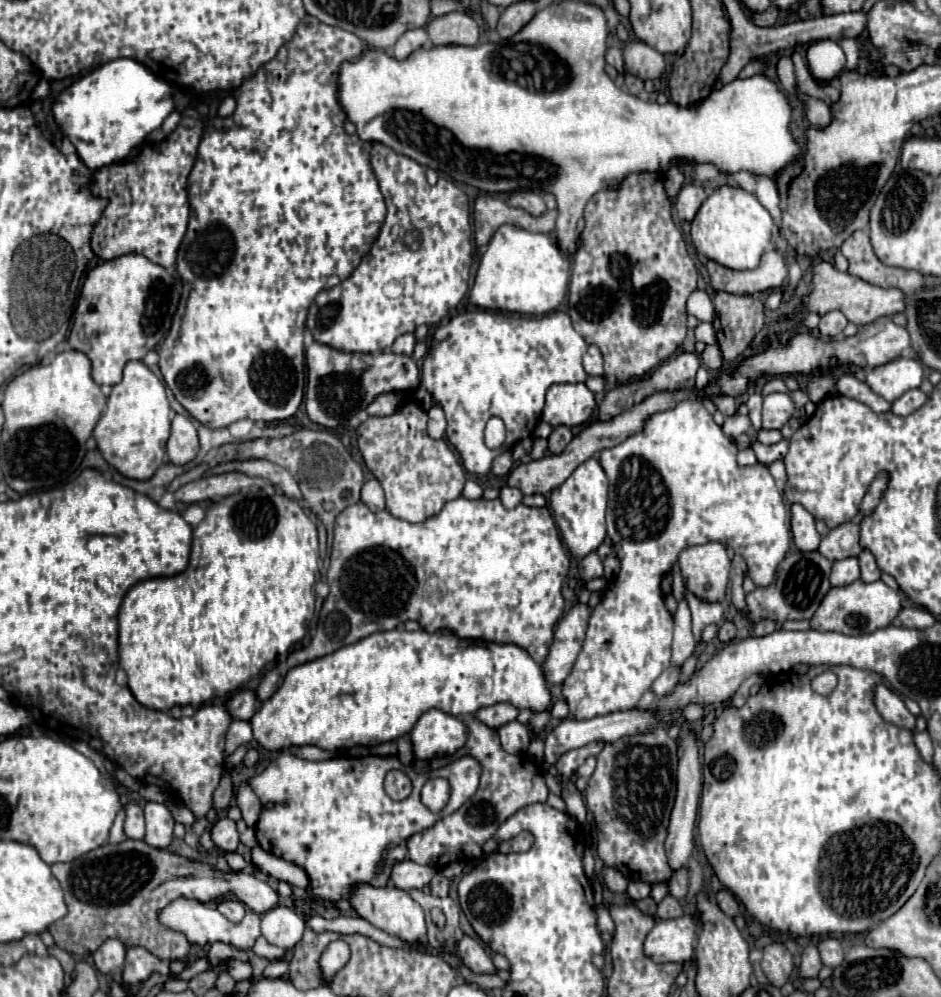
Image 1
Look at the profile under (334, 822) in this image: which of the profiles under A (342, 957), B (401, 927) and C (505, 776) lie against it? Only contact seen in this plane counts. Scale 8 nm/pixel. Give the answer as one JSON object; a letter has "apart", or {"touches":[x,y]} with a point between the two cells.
{"A":"apart","B":{"touches":[369,885]},"C":{"touches":[457,808]}}

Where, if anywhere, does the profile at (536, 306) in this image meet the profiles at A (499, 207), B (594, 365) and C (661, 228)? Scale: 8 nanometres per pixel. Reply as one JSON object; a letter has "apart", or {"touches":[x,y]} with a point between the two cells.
{"A":{"touches":[517,227]},"B":"apart","C":{"touches":[568,280]}}

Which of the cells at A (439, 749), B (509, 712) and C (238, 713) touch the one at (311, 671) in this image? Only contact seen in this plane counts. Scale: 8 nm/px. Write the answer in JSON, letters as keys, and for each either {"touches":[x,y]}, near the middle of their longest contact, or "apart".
{"A":{"touches":[437,709]},"B":{"touches":[496,703]},"C":{"touches":[255,711]}}

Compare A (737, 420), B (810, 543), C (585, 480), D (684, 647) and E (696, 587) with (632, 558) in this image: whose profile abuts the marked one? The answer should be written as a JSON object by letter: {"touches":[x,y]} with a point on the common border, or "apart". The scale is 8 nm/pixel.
{"A":{"touches":[725,433]},"B":{"touches":[790,527]},"C":{"touches":[607,495]},"D":{"touches":[672,639]},"E":{"touches":[701,544]}}

